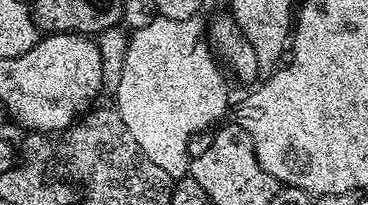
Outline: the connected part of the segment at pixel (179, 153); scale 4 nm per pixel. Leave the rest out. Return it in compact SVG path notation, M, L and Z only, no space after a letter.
M157 19L146 23L146 27L131 30L128 38L125 63L122 64L121 78L114 90L114 96L116 96L114 107L118 111L118 115L122 115L122 123L126 123L126 131L130 131L130 135L134 135L134 143L138 143L138 147L142 150L145 157L150 159L150 163L159 163L162 167L162 171L166 171L166 175L173 179L179 179L189 172L190 152L188 153L188 144L191 143L192 136L194 136L195 133L202 132L203 129L209 128L208 130L211 130L217 123L225 120L224 112L228 109L228 85L224 82L224 77L220 74L220 69L216 66L216 63L218 64L217 58L214 56L209 38L206 36L206 25L205 23L203 25L200 19L190 21L165 21L163 19Z

